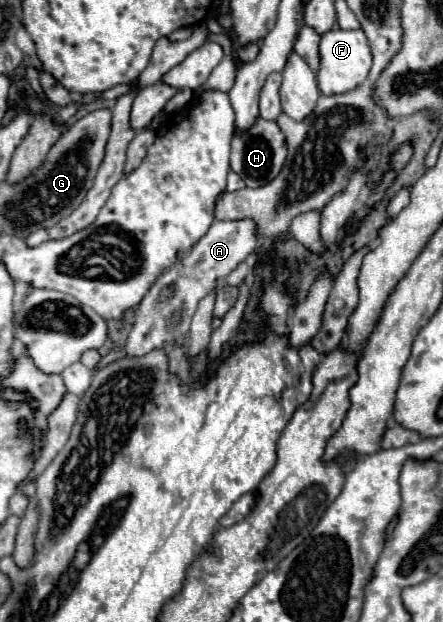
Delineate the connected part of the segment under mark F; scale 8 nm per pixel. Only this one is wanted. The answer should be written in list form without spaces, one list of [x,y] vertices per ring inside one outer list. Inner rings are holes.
[[[341,28],[329,30],[327,34],[321,36],[319,56],[321,56],[321,64],[317,70],[317,86],[325,96],[345,94],[349,90],[355,90],[365,82],[371,68],[369,44],[361,30],[341,30]]]

